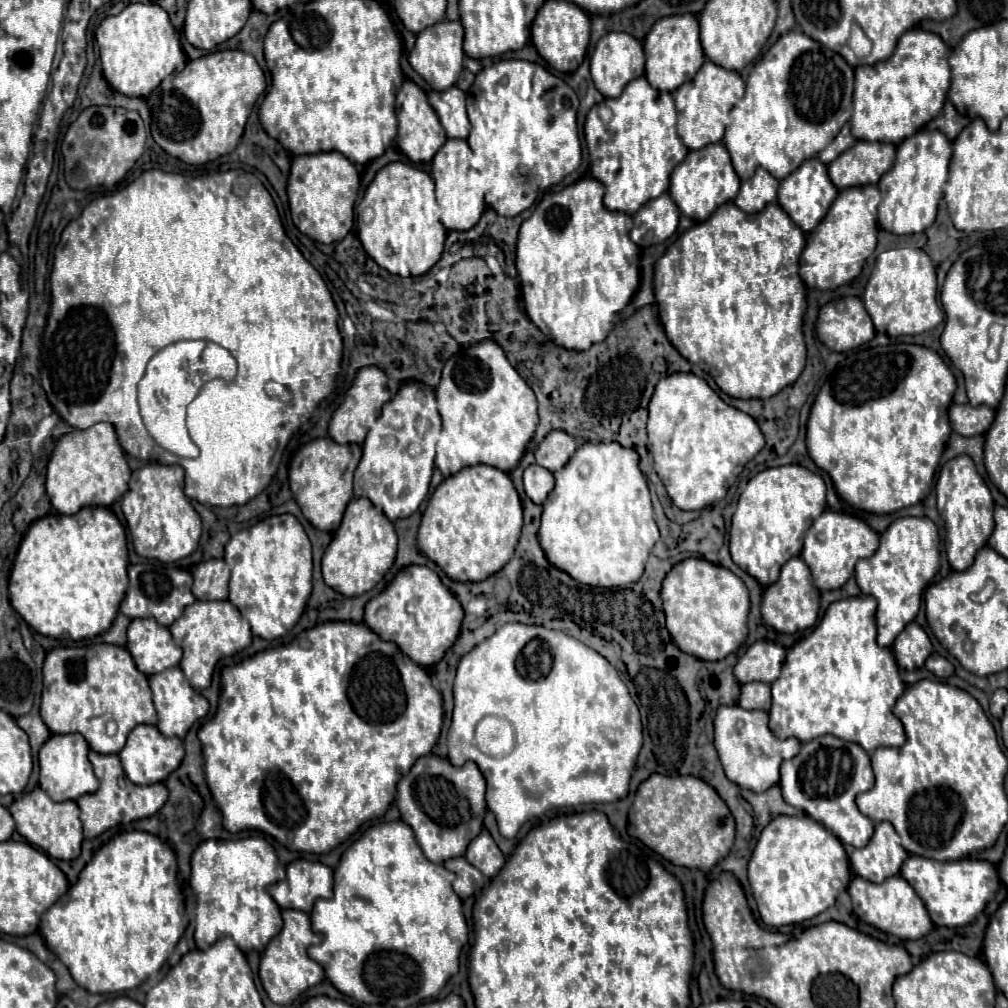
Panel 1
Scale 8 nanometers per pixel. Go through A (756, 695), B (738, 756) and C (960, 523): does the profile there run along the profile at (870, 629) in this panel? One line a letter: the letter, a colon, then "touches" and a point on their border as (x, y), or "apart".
A: touches (771, 698)
B: touches (779, 737)
C: apart

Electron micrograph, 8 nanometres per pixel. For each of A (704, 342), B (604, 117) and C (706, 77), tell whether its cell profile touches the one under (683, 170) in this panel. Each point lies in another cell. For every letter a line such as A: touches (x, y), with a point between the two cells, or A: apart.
A: touches (714, 211)
B: touches (673, 169)
C: touches (705, 147)

